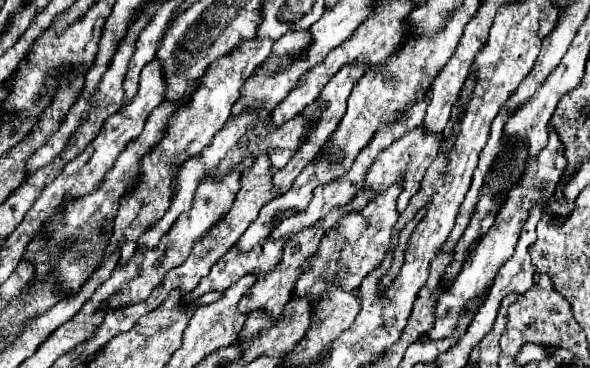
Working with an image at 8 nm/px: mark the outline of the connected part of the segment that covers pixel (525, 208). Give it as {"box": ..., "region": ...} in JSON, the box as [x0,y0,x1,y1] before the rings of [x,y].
{"box":[426,126,566,338],"region":[[[548,126],[548,128],[550,128],[550,140],[548,140],[546,148],[542,148],[536,158],[530,158],[528,160],[528,168],[524,170],[522,180],[518,182],[516,188],[510,190],[508,200],[500,208],[500,214],[496,216],[496,222],[494,222],[492,230],[474,248],[472,260],[464,264],[464,268],[456,276],[452,288],[440,296],[440,304],[438,304],[438,310],[436,310],[436,324],[432,326],[432,330],[426,336],[430,336],[430,338],[446,338],[446,336],[450,336],[452,330],[454,330],[454,326],[456,326],[456,322],[458,322],[458,318],[460,318],[460,314],[462,314],[462,310],[464,310],[464,306],[466,306],[466,302],[472,300],[472,298],[476,298],[478,294],[480,296],[486,296],[486,292],[488,292],[486,288],[492,286],[494,274],[498,274],[500,266],[512,256],[514,246],[516,246],[518,236],[520,236],[520,230],[522,230],[522,226],[524,226],[524,222],[526,222],[532,206],[538,202],[538,198],[540,200],[544,198],[544,192],[548,196],[554,190],[554,186],[558,182],[558,176],[566,168],[566,156],[564,156],[564,144],[560,142],[556,130],[552,126]]]}

